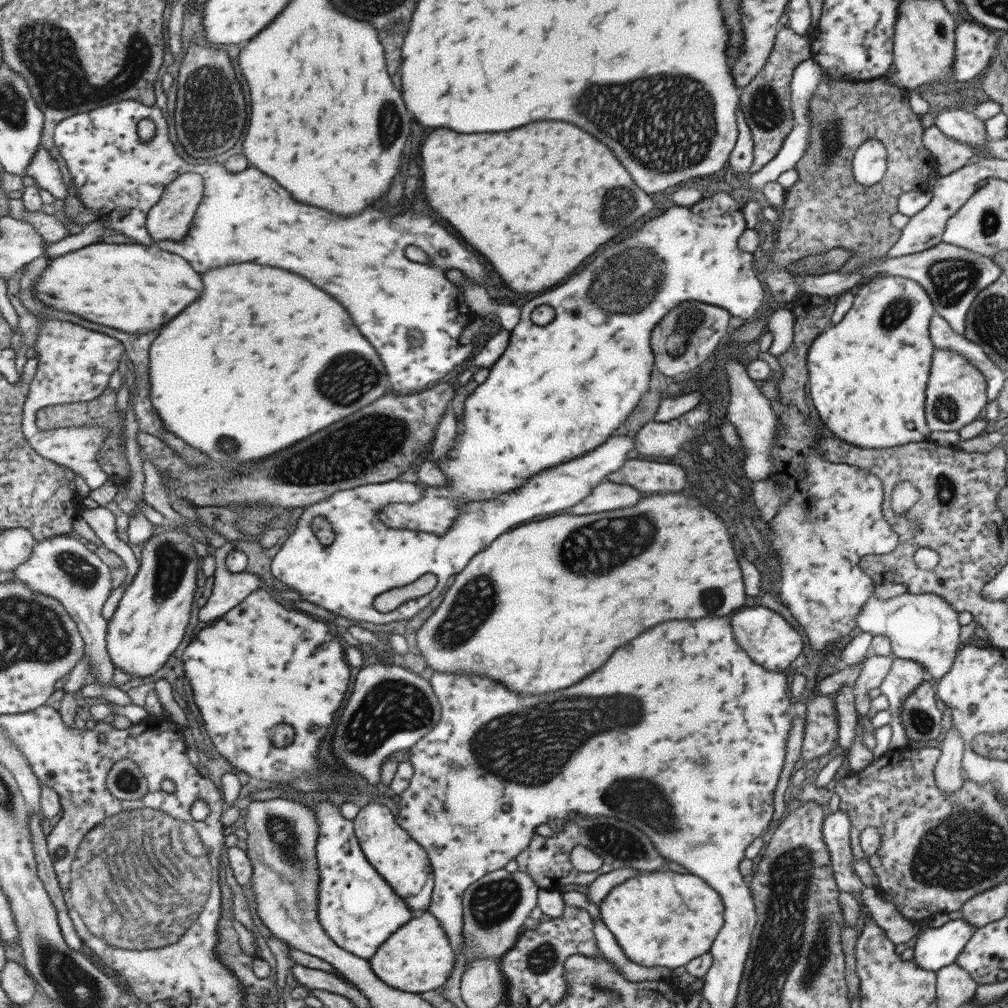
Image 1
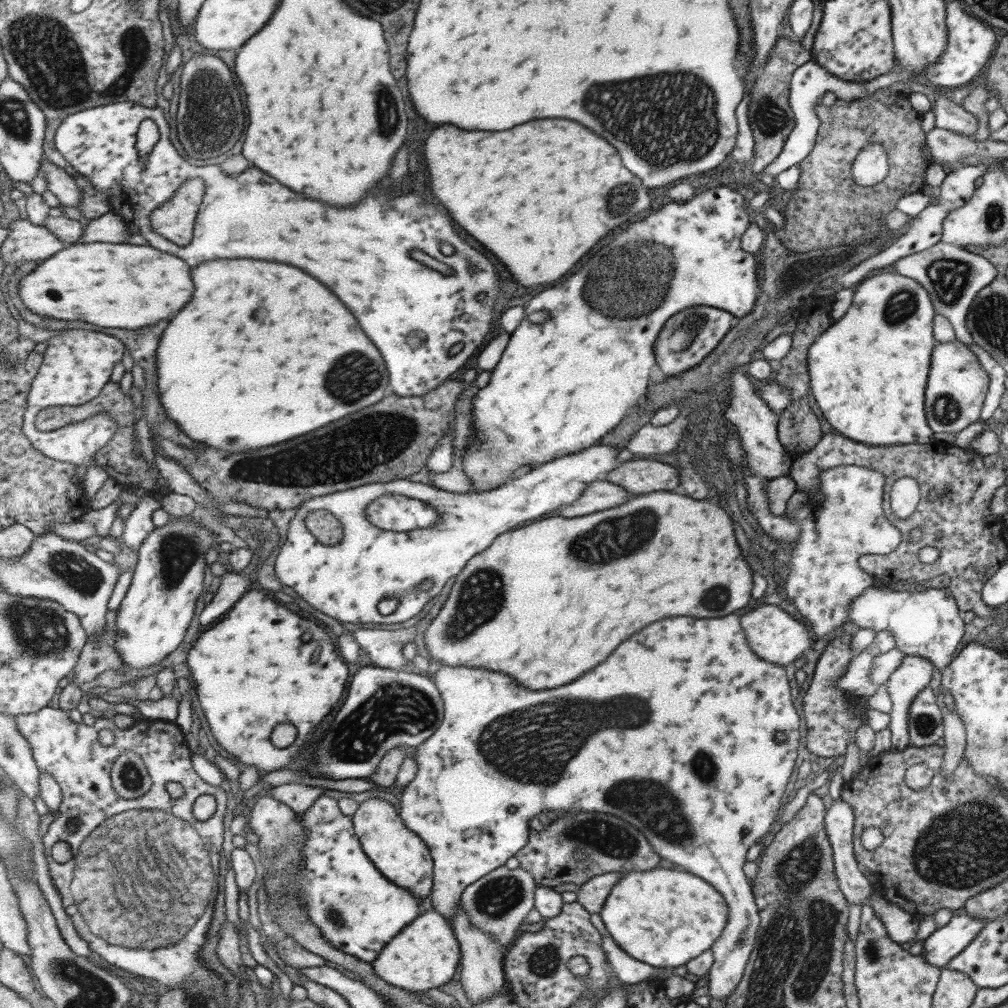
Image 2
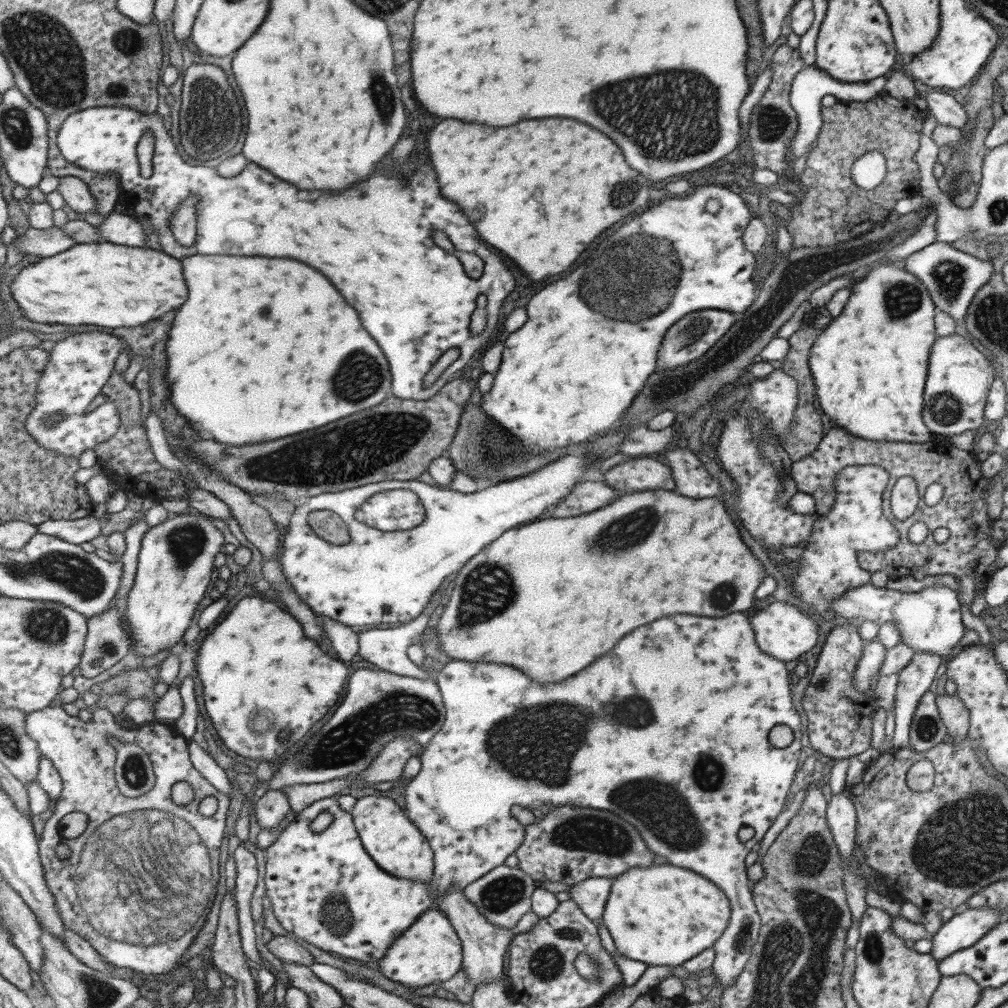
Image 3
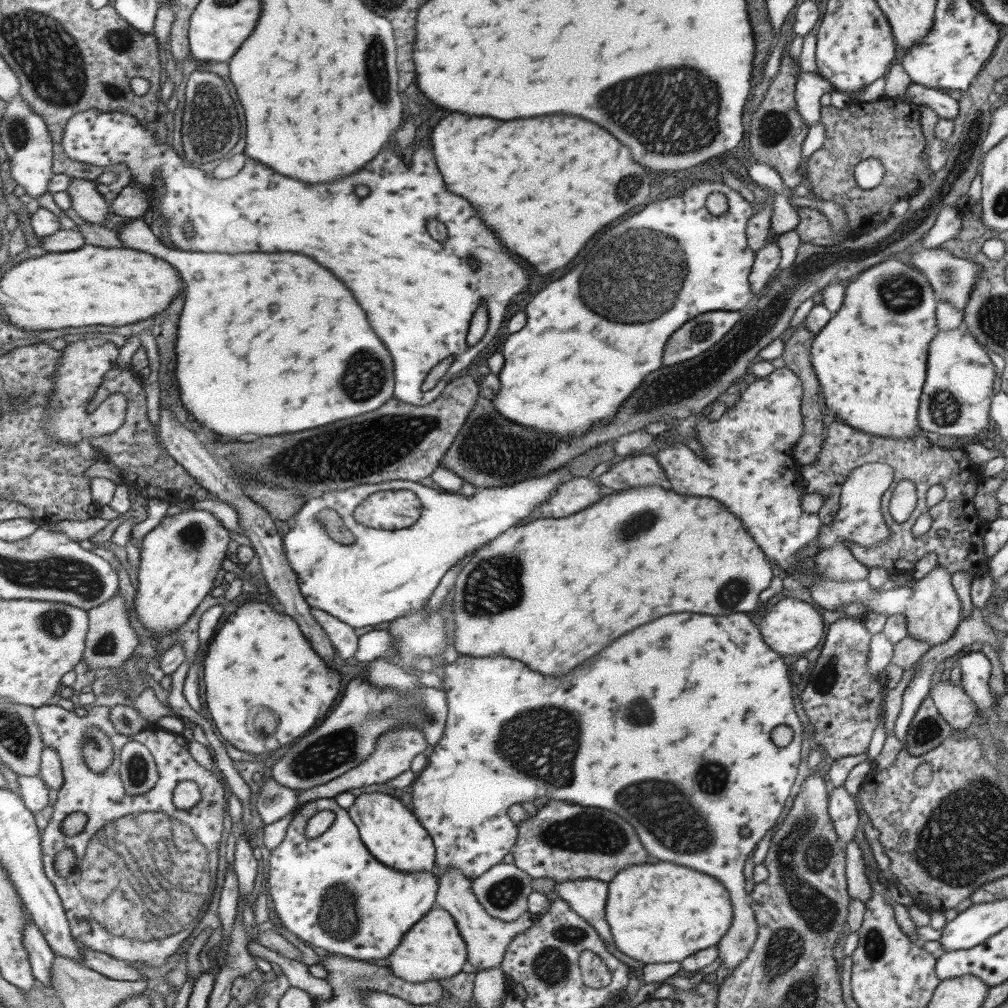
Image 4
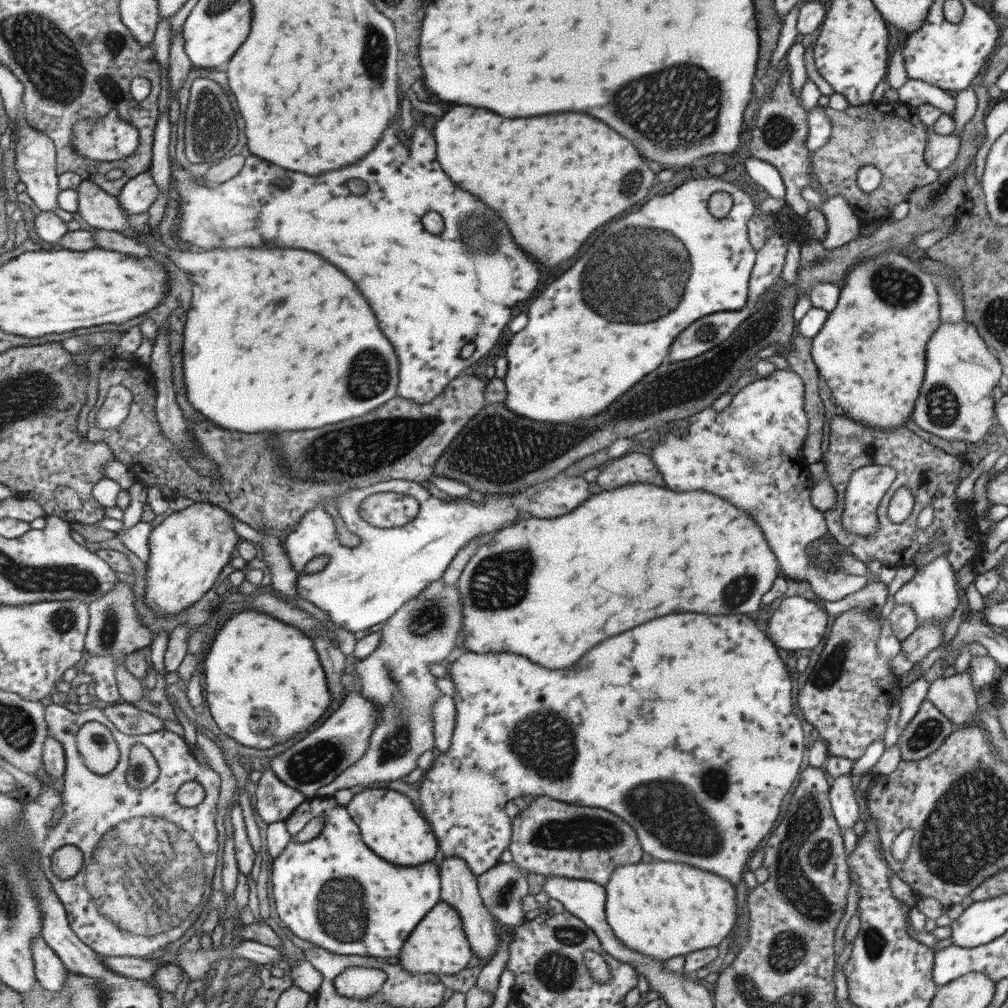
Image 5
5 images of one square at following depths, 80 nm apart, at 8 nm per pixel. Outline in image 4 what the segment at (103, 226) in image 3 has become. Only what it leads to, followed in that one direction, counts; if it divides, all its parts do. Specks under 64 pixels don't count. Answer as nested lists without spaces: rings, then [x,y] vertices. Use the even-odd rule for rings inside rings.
[[[139,217],[138,219],[134,219],[131,222],[127,222],[127,224],[123,224],[123,226],[117,226],[115,228],[117,231],[117,235],[119,235],[119,239],[122,240],[124,246],[128,246],[129,248],[134,248],[138,251],[148,252],[153,256],[158,256],[159,258],[165,259],[167,262],[170,262],[172,265],[177,267],[177,270],[180,272],[182,276],[182,280],[186,282],[186,290],[187,290],[187,302],[186,307],[183,309],[183,314],[181,322],[178,324],[178,342],[177,342],[177,353],[178,353],[178,368],[176,369],[176,373],[178,375],[178,385],[182,391],[182,401],[183,404],[186,405],[186,409],[193,413],[193,416],[197,420],[200,420],[202,426],[206,426],[212,432],[216,432],[217,435],[221,435],[221,437],[227,437],[231,440],[241,440],[245,441],[251,438],[257,438],[257,436],[273,436],[273,434],[289,434],[289,432],[299,432],[299,430],[307,430],[307,428],[317,428],[317,426],[323,426],[323,424],[331,424],[331,422],[335,422],[335,420],[345,420],[345,418],[351,418],[351,416],[357,416],[357,414],[363,414],[363,412],[369,412],[371,410],[375,410],[379,408],[381,404],[383,404],[387,399],[392,397],[392,390],[394,387],[394,378],[393,378],[393,365],[391,357],[385,348],[383,348],[383,344],[379,342],[379,338],[371,332],[371,328],[367,326],[367,320],[365,320],[365,314],[363,314],[363,310],[355,304],[355,300],[353,300],[353,296],[351,296],[351,292],[331,274],[331,272],[327,272],[327,270],[323,270],[321,266],[317,266],[313,260],[309,260],[307,256],[299,256],[299,254],[267,254],[267,252],[249,252],[249,254],[219,254],[219,252],[193,252],[189,250],[179,250],[177,248],[168,248],[164,246],[159,240],[157,240],[157,236],[153,234],[153,230],[149,228],[149,224],[145,222],[143,217]]]

